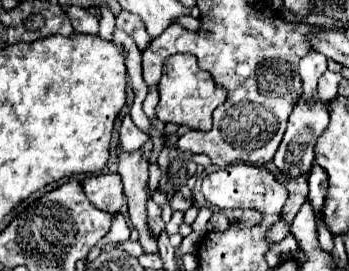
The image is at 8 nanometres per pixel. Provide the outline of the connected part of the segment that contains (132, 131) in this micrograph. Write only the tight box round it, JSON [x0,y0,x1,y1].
[119,114,147,154]

